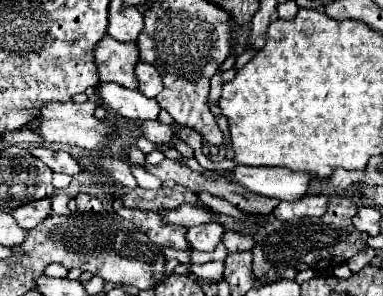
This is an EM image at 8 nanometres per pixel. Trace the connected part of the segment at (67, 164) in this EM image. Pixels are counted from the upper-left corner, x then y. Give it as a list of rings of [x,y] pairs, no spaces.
[[[31,148],[31,154],[35,154],[37,158],[41,158],[43,162],[47,162],[47,166],[53,170],[53,172],[63,172],[63,174],[69,174],[69,176],[75,176],[75,174],[81,174],[81,166],[77,164],[77,160],[63,152],[63,150],[51,150],[51,148]]]

